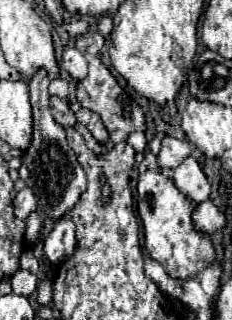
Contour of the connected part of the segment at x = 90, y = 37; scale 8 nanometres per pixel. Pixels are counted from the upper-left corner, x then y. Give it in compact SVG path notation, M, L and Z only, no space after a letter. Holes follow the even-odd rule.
M96 32L96 34L86 34L86 36L78 38L78 42L76 42L76 48L86 56L86 60L88 60L88 64L90 64L88 76L78 82L76 98L78 98L78 102L80 102L84 108L96 112L96 114L102 118L106 130L110 132L110 142L102 146L102 144L98 144L98 142L92 138L92 134L88 132L88 128L76 128L76 130L84 136L86 146L88 146L94 154L98 154L98 156L106 154L106 150L110 150L114 144L124 142L130 132L146 130L146 116L144 116L142 108L128 96L128 92L118 84L118 80L112 76L112 72L110 72L110 70L102 64L102 60L98 58L102 46L104 46L104 38L102 38L102 34L98 34L98 32ZM130 100L132 100L132 102L130 102Z

